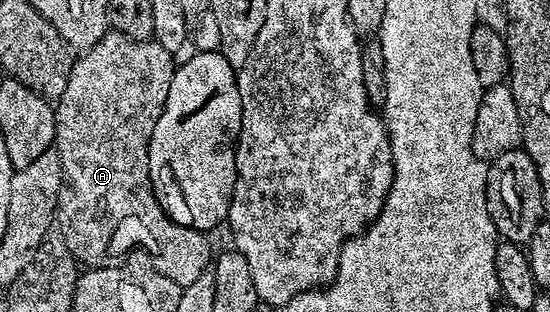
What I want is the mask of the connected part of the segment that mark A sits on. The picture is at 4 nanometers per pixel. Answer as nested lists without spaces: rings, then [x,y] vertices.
[[[112,30],[74,59],[73,69],[67,78],[67,90],[63,90],[55,104],[55,151],[61,163],[61,189],[55,224],[78,265],[86,269],[111,268],[115,261],[124,261],[121,259],[125,252],[138,248],[149,255],[148,263],[153,269],[159,274],[167,274],[171,282],[180,284],[184,289],[210,267],[215,251],[209,245],[210,237],[206,233],[167,215],[149,181],[151,134],[155,130],[155,122],[159,122],[159,114],[163,114],[174,71],[174,53],[163,50],[156,40],[131,40]]]

